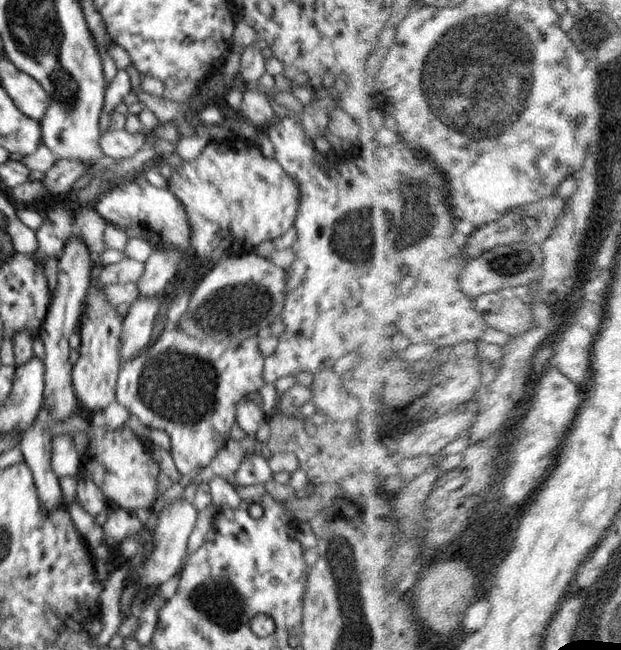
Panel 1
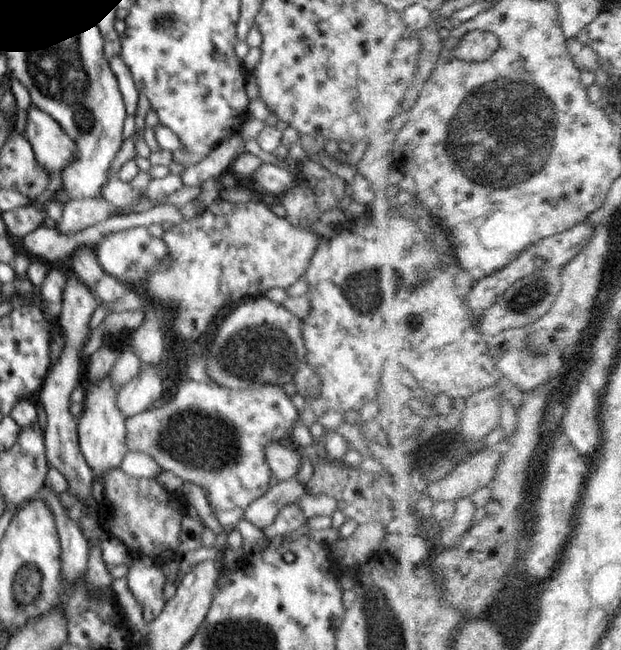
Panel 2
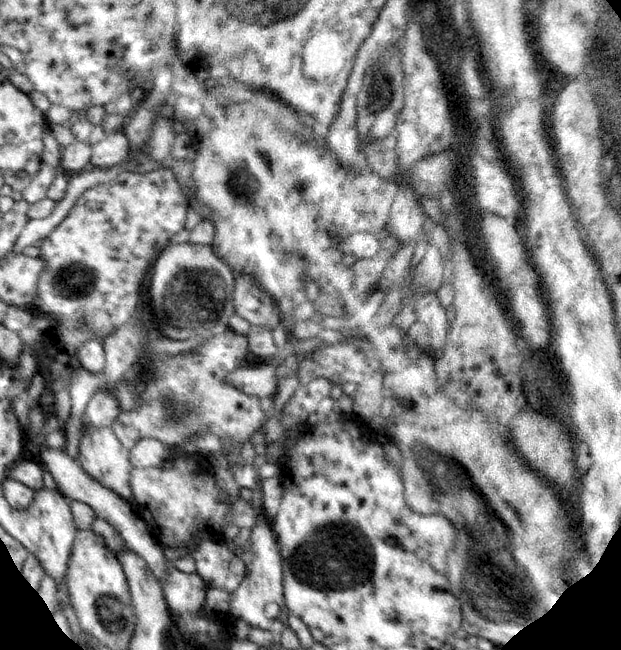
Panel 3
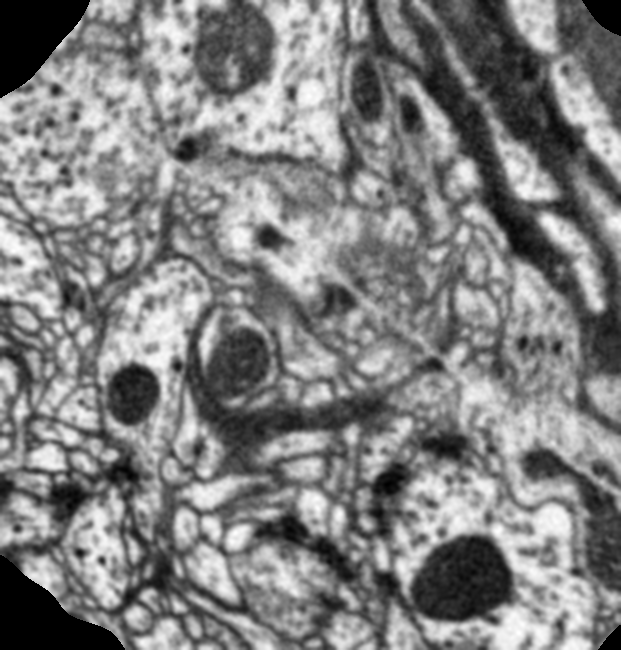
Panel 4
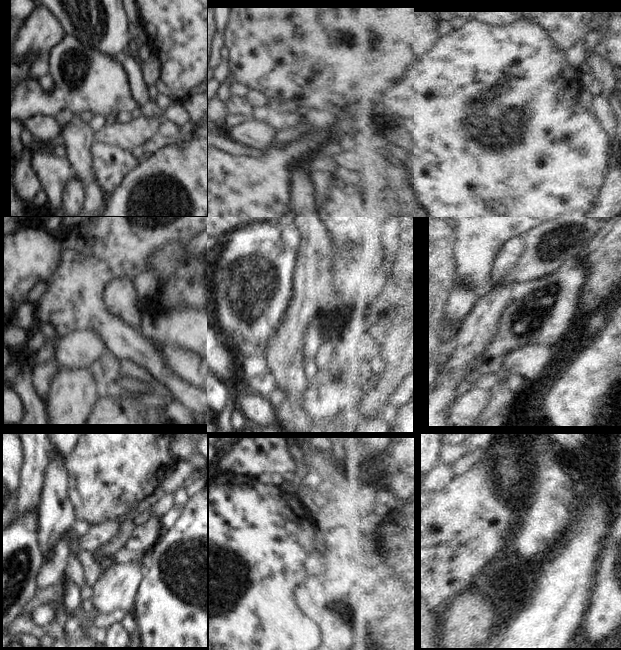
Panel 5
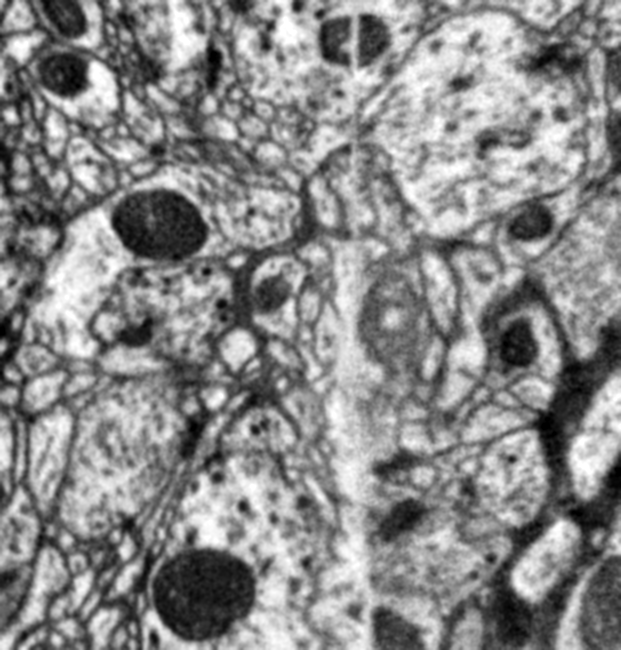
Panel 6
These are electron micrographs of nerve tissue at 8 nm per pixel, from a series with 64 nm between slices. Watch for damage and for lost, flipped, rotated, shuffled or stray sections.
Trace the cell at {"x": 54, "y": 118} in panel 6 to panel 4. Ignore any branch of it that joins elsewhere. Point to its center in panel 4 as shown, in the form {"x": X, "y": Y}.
{"x": 52, "y": 430}

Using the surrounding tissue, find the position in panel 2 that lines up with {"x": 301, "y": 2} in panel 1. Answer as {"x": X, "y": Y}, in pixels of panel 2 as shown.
{"x": 320, "y": 67}

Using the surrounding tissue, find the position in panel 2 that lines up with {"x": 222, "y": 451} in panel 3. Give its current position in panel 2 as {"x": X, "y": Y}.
{"x": 212, "y": 497}

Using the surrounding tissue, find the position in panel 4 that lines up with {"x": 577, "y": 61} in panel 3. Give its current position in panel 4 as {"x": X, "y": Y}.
{"x": 546, "y": 33}

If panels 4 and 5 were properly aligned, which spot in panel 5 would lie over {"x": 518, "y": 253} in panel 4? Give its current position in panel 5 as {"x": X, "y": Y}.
{"x": 492, "y": 442}

